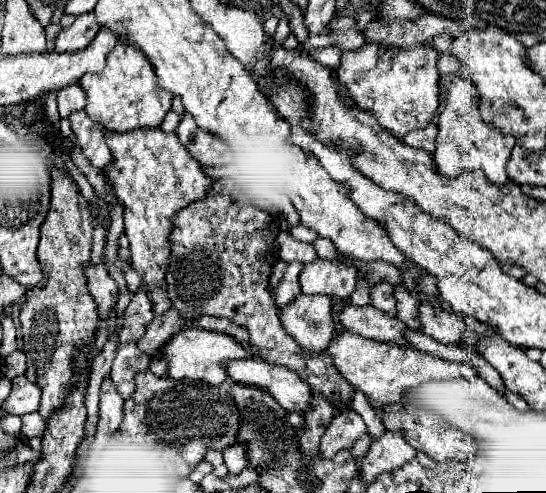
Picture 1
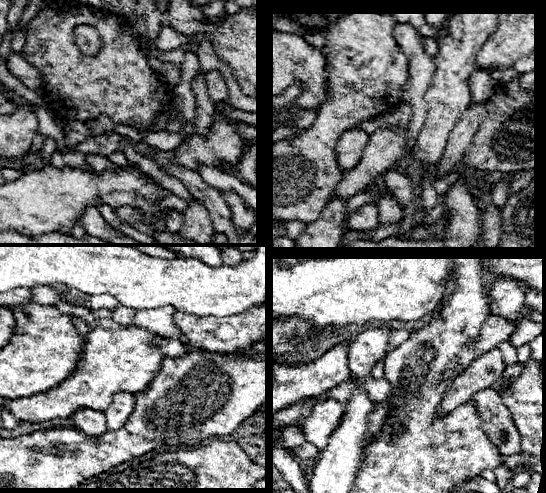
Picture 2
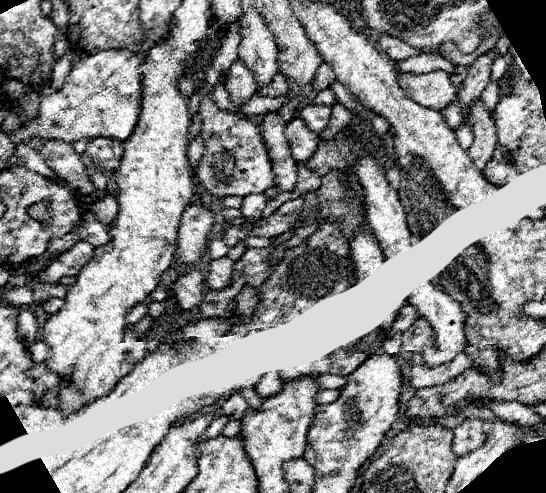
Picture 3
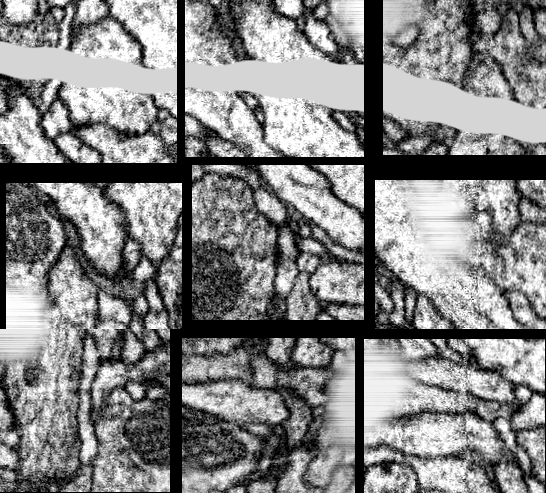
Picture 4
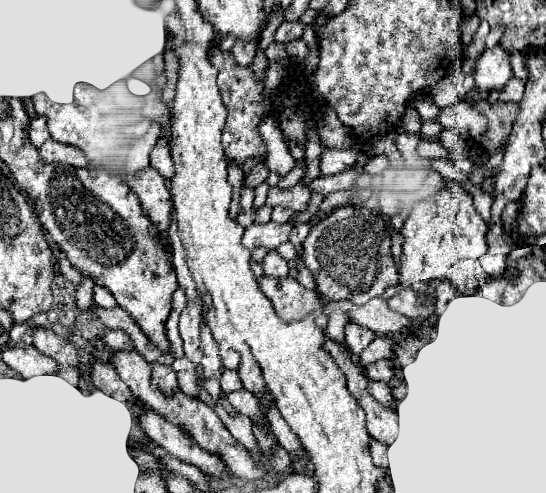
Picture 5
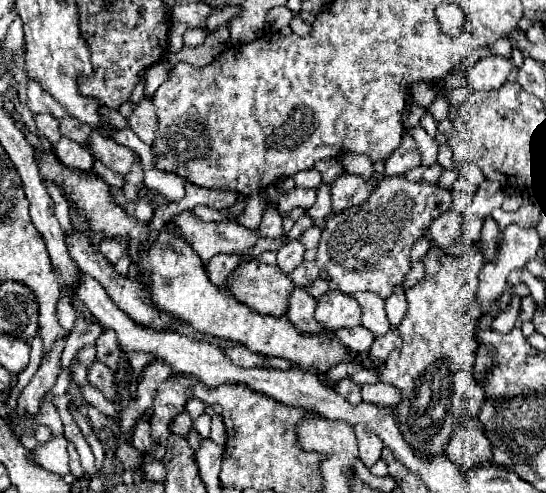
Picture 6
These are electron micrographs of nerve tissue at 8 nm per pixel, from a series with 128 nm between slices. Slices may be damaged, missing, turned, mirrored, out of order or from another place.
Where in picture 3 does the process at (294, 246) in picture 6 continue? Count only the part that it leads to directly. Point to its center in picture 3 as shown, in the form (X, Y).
(254, 204)

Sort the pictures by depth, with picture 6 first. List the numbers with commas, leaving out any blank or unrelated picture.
6, 5, 2, 3, 4, 1

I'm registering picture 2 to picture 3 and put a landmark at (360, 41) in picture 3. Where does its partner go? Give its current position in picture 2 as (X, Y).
(471, 204)

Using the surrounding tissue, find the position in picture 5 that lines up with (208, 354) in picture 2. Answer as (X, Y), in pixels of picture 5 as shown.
(137, 225)

